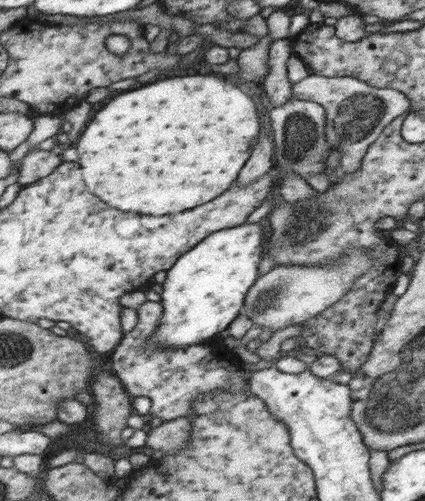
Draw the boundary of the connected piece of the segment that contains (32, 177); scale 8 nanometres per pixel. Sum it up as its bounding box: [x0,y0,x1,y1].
[18,150,63,187]

